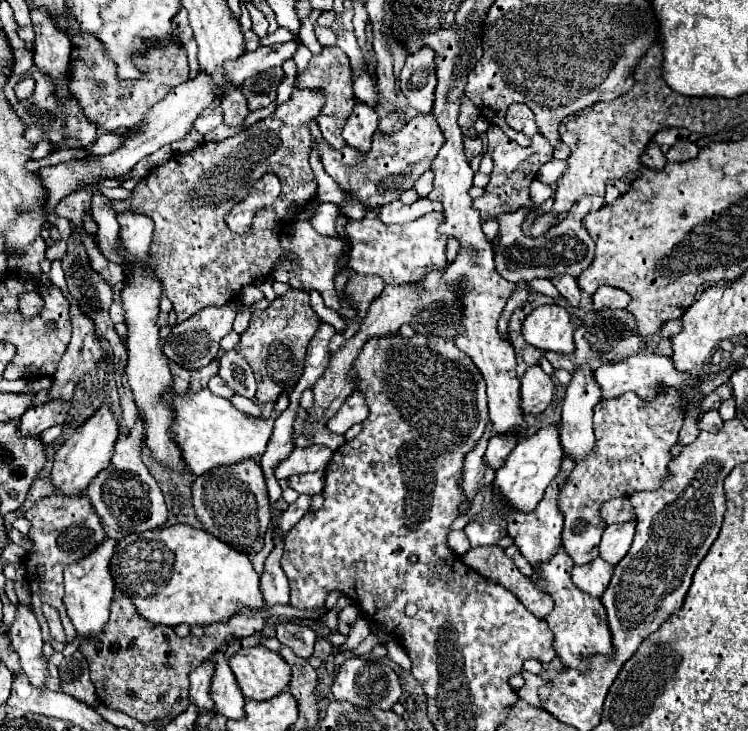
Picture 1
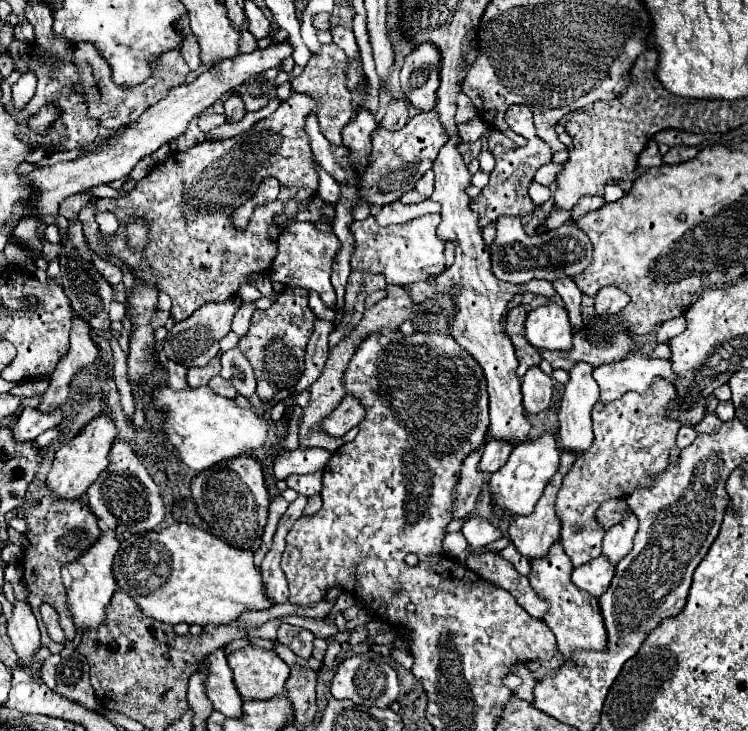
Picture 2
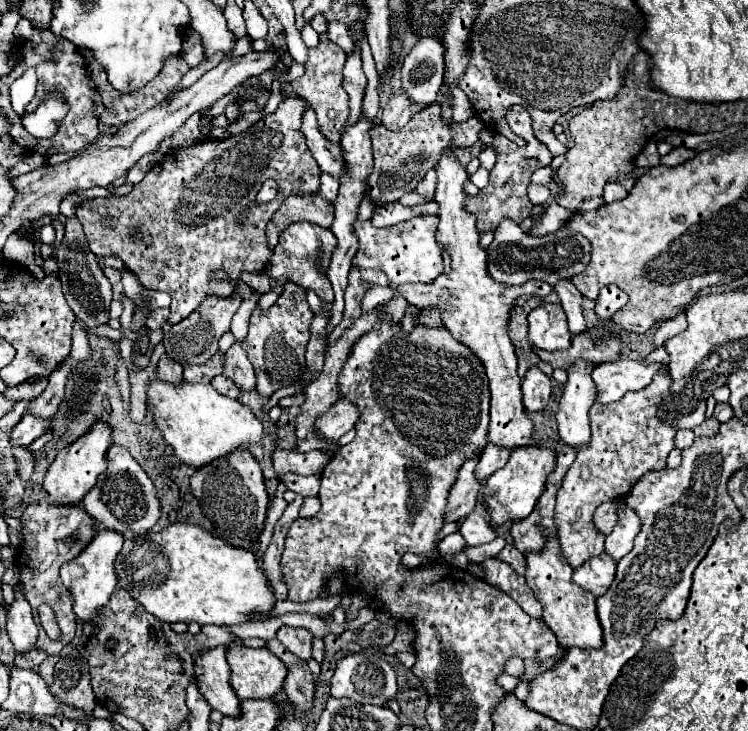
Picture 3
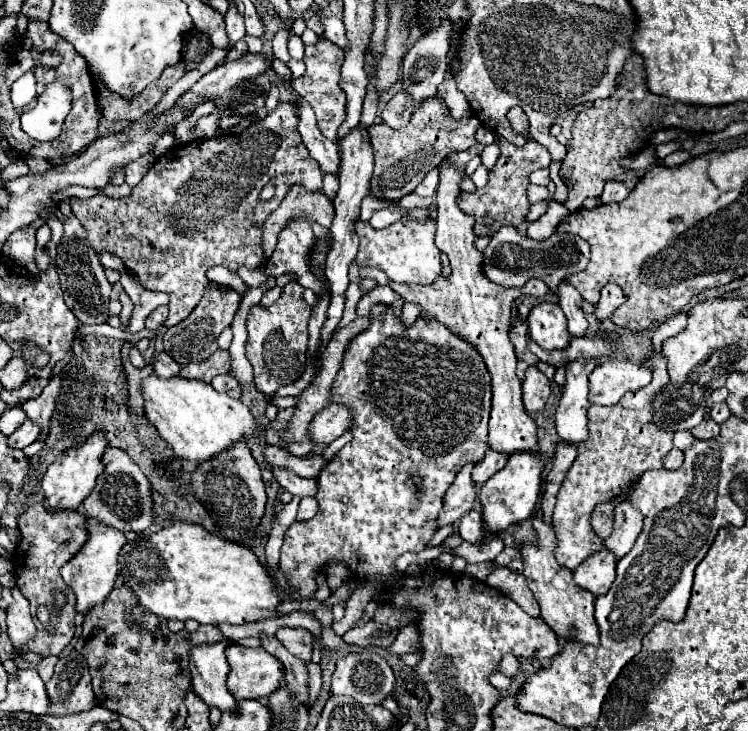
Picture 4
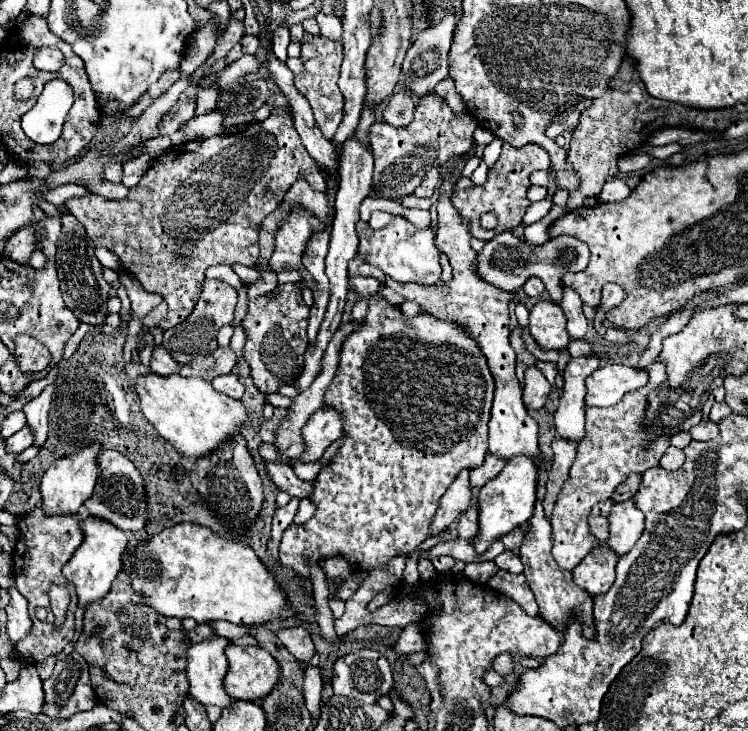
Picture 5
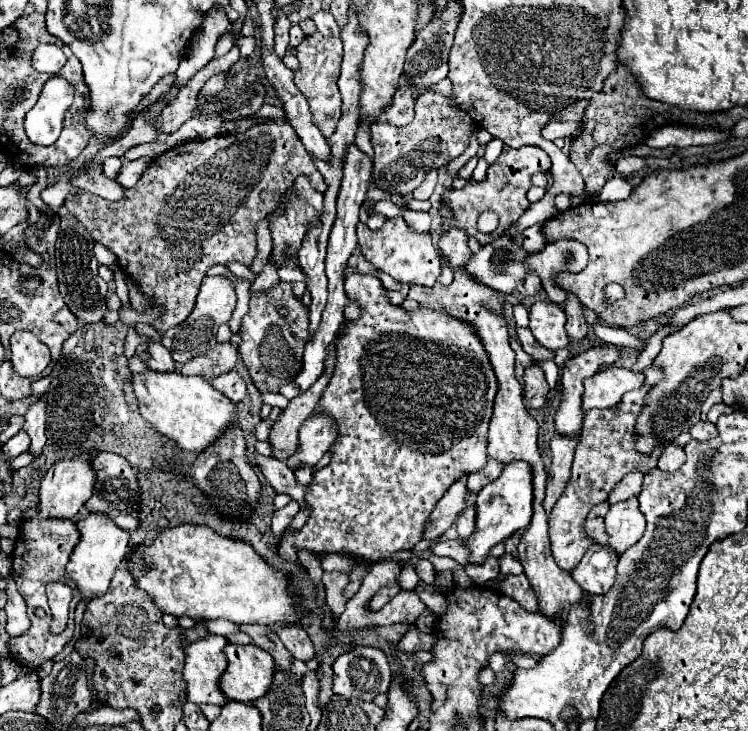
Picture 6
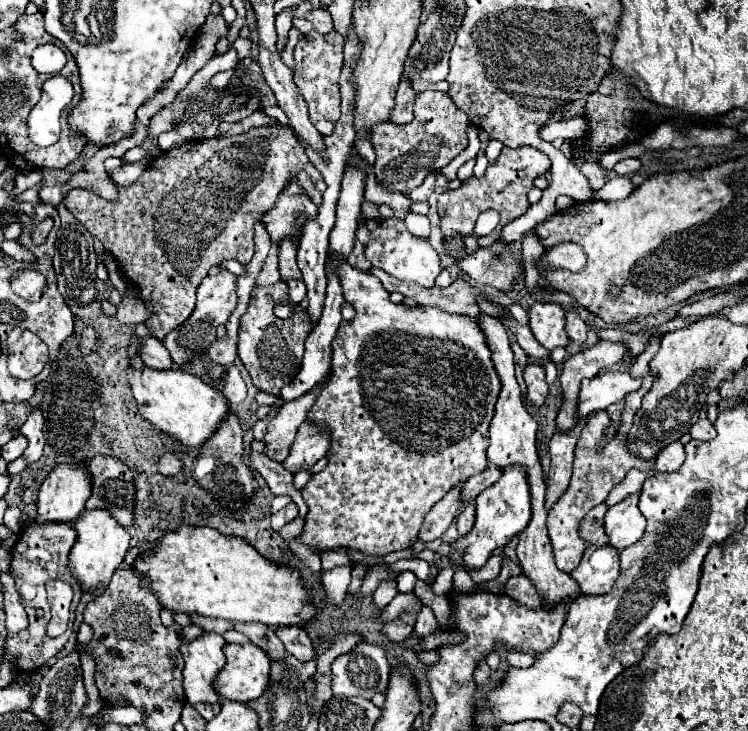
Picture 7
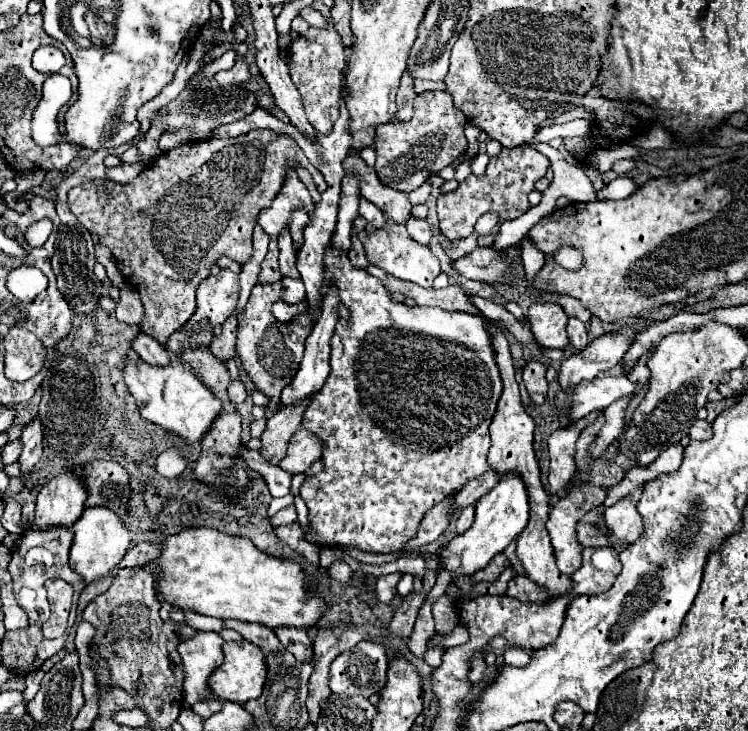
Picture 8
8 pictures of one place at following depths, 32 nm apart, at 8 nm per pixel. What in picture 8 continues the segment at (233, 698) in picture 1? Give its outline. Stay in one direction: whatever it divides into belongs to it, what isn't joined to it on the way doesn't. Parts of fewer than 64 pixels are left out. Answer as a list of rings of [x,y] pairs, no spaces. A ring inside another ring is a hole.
[[[198,632],[178,644],[178,654],[184,662],[184,706],[190,708],[196,700],[214,698],[208,692],[210,674],[222,664],[222,636],[218,632]]]

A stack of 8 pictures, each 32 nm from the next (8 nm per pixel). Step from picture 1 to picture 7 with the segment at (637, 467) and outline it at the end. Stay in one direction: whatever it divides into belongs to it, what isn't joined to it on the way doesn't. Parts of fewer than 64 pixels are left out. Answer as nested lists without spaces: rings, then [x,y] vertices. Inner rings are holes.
[[[648,374],[640,386],[640,390],[636,392],[630,392],[624,400],[626,400],[626,406],[624,406],[624,412],[622,412],[622,424],[620,424],[620,432],[612,438],[612,440],[606,440],[604,438],[604,428],[610,424],[610,418],[604,410],[598,410],[598,412],[592,412],[586,426],[582,428],[582,434],[580,434],[580,440],[576,444],[576,458],[574,458],[574,474],[572,474],[572,480],[570,480],[570,486],[568,490],[562,494],[562,498],[552,506],[552,510],[548,512],[548,534],[550,534],[550,540],[552,540],[552,548],[554,548],[554,556],[556,556],[556,566],[570,574],[582,560],[582,552],[586,550],[586,542],[578,536],[578,524],[580,520],[586,516],[586,512],[598,504],[602,504],[608,496],[608,492],[624,480],[624,476],[628,474],[628,470],[632,470],[634,466],[640,468],[640,470],[650,470],[654,466],[654,460],[646,462],[646,460],[640,460],[636,456],[632,456],[628,452],[628,446],[626,446],[626,434],[632,426],[632,420],[634,420],[634,414],[636,410],[640,408],[640,402],[644,398],[644,394],[648,392],[648,388],[652,386],[654,382],[654,376]]]

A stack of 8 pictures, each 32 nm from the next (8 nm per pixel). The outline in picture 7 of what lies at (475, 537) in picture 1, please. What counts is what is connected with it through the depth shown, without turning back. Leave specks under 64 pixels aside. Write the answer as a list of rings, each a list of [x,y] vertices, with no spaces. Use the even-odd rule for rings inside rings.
[[[468,504],[462,510],[462,514],[456,520],[456,526],[458,526],[458,534],[460,536],[464,536],[468,530],[472,530],[472,526],[474,526],[474,504]]]

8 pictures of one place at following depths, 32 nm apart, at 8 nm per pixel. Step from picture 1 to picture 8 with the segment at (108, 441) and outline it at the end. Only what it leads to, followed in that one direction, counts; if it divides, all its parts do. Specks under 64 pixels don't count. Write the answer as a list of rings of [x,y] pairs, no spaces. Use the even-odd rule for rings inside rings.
[[[64,468],[38,494],[34,526],[40,530],[70,528],[82,516],[84,502],[86,486],[80,482],[80,474]]]

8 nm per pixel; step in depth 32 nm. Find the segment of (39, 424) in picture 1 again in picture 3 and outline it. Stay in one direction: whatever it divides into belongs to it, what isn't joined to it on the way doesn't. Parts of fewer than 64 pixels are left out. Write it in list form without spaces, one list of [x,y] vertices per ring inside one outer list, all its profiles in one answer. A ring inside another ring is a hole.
[[[24,414],[24,418],[18,422],[18,426],[10,432],[10,440],[16,446],[28,446],[32,444],[38,436],[42,436],[50,428],[50,420],[40,420],[32,414]]]

